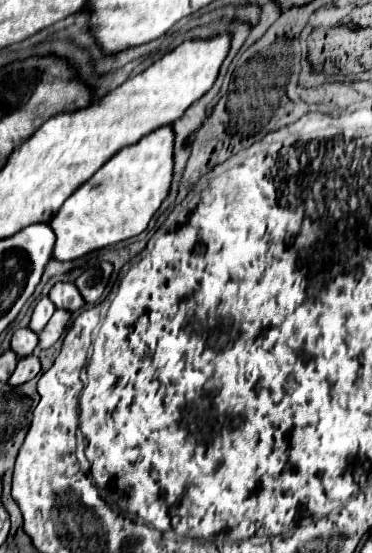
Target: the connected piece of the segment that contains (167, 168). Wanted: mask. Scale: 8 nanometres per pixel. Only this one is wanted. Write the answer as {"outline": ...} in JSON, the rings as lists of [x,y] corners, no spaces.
{"outline":[[[173,125],[163,127],[163,131],[147,135],[143,143],[119,151],[115,159],[107,161],[107,167],[101,167],[91,177],[91,183],[83,183],[83,187],[79,187],[79,191],[75,191],[75,195],[71,195],[51,219],[51,227],[57,235],[53,257],[59,261],[73,261],[85,253],[115,245],[145,231],[173,181],[173,145]]]}

